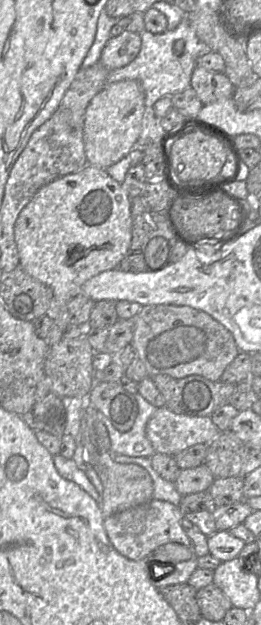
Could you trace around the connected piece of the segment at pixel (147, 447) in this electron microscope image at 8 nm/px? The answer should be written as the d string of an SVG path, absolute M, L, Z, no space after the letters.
M139 392L135 394L135 397L138 402L138 415L131 430L118 431L110 420L100 413L99 420L108 430L113 454L151 458L155 451L146 436L146 426L157 408L145 400Z

